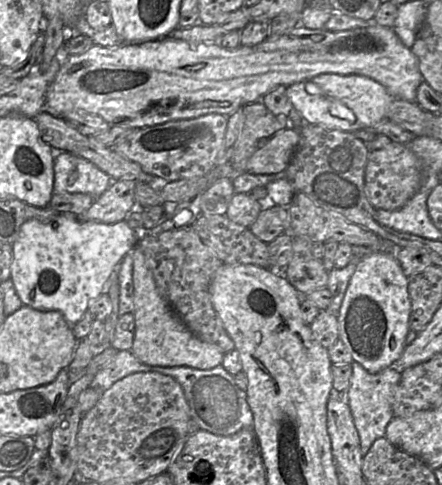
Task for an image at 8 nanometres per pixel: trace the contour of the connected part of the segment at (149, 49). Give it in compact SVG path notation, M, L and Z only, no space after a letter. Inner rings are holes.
M372 23L368 27L355 28L344 31L329 31L326 29L308 29L298 25L282 34L267 37L263 42L255 46L239 45L235 49L225 49L217 44L189 43L184 40L166 36L157 40L143 43L123 43L115 47L103 47L94 44L89 50L82 54L71 55L59 68L54 80L48 87L45 97L45 106L54 116L62 116L69 111L83 111L95 114L104 119L111 126L144 128L159 125L168 121L191 119L205 114L221 114L229 116L237 109L250 103L260 101L261 98L279 86L289 86L304 81L320 74L333 73L340 75L358 74L367 76L384 86L395 98L409 102L415 102L417 89L424 81L419 70L418 60L410 48L406 47L396 35L392 27L383 27Z

